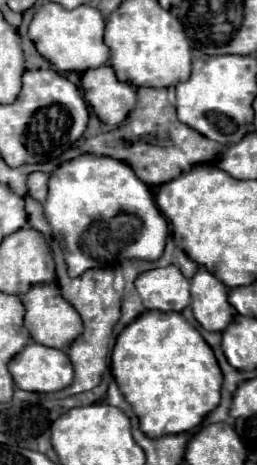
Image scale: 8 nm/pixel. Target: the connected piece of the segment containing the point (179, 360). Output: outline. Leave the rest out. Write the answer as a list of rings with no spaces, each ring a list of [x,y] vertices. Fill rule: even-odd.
[[[146,310],[130,322],[112,350],[112,374],[150,438],[198,426],[220,402],[222,372],[214,352],[180,312]]]

